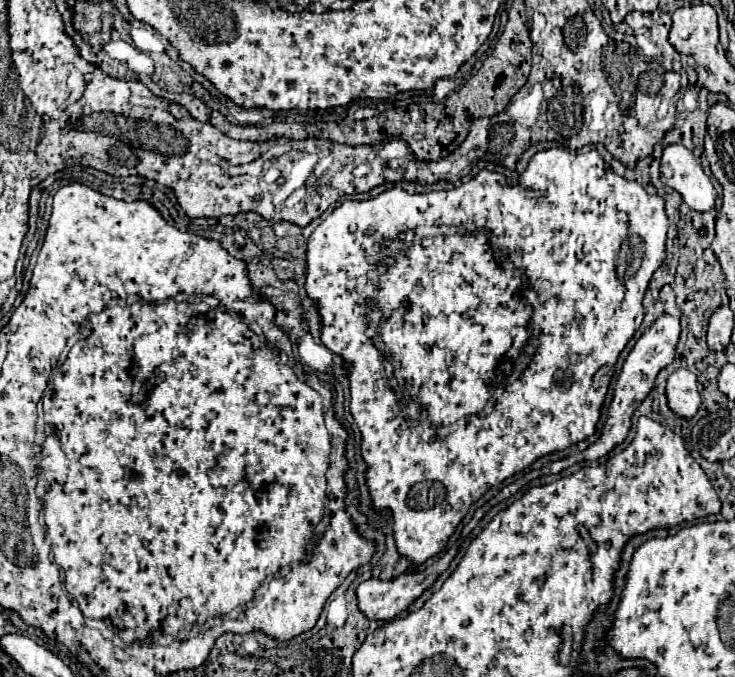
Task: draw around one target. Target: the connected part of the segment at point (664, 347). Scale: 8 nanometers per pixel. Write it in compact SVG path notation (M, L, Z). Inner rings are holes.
M661 315L649 329L643 331L643 335L639 337L639 341L635 343L635 347L631 349L629 357L623 363L621 375L615 383L615 391L613 391L613 401L609 405L609 419L603 427L603 433L599 437L597 443L593 443L591 447L587 447L583 451L583 457L589 461L595 461L597 457L605 457L611 449L615 449L617 445L621 445L631 429L631 417L635 413L635 409L643 403L643 399L651 393L655 377L659 375L659 371L663 367L667 367L669 363L673 363L675 359L675 347L681 335L681 325L677 317L671 315Z

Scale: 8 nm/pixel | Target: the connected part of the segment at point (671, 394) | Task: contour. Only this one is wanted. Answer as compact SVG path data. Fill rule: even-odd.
M677 369L667 379L667 401L669 409L675 411L679 417L693 417L701 407L695 373L687 369Z

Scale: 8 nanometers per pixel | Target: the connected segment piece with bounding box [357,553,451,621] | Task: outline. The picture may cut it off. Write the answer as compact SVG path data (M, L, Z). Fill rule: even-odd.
M447 553L441 561L437 561L435 565L427 567L421 573L413 573L413 575L399 575L397 579L391 581L381 581L381 579L369 579L365 583L361 583L357 587L357 599L359 599L359 611L371 619L371 621L391 621L395 619L401 611L405 611L417 597L421 597L433 583L435 579L447 569L451 559L451 553Z

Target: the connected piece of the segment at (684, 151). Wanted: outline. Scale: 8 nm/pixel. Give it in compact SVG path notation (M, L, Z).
M675 143L663 149L661 175L669 187L681 193L683 201L691 209L709 211L715 205L715 187L687 147Z

